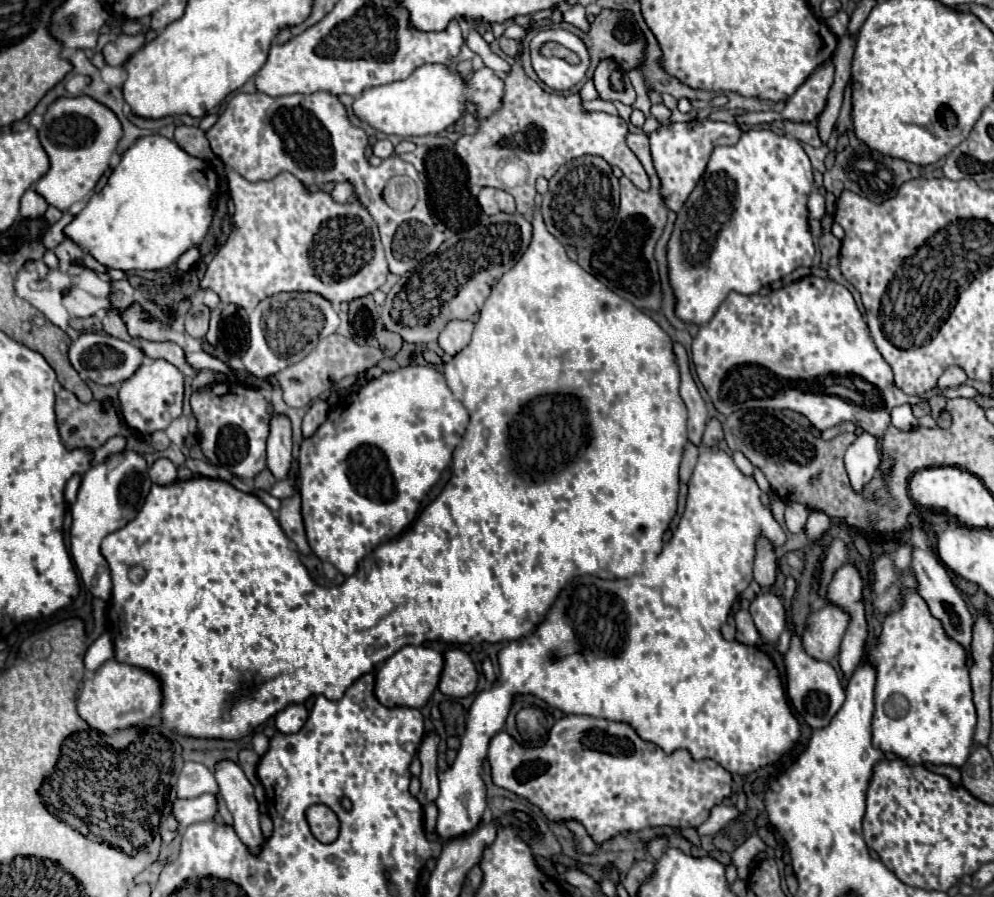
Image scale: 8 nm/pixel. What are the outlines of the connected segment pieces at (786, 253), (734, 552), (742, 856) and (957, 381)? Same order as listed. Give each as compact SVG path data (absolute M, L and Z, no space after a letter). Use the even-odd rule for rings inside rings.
M761 129L761 131L743 133L737 145L713 149L713 155L709 159L709 165L707 165L703 177L699 179L697 187L693 189L693 193L689 195L689 199L685 201L681 211L677 213L675 227L673 227L673 233L671 233L669 243L667 243L669 285L671 285L673 295L675 295L675 315L685 323L705 325L713 317L713 313L719 309L719 305L727 297L727 293L737 291L737 293L743 293L743 295L753 295L763 285L771 285L775 281L781 281L785 275L789 275L797 267L811 267L813 255L815 255L815 243L813 243L809 223L807 223L807 197L809 197L811 189L813 189L813 169L811 169L807 153L803 151L803 147L799 145L797 139L789 139L789 137L783 137L783 135L775 135L773 131Z
M701 449L699 453L699 461L695 465L695 471L691 475L689 481L689 497L687 497L687 507L683 513L683 519L677 527L677 531L673 533L671 541L663 547L661 555L657 557L655 565L649 567L643 575L635 575L631 579L617 579L617 581L605 581L593 575L583 575L573 579L569 585L565 585L565 589L559 593L559 597L555 599L555 603L551 605L549 613L545 615L545 621L527 637L521 637L517 641L509 641L497 655L499 659L499 679L485 691L481 691L473 705L469 707L467 713L467 727L465 727L465 735L461 739L461 747L459 753L453 761L453 765L439 775L441 781L441 793L437 797L437 807L439 807L439 819L437 819L437 833L443 839L453 839L453 837L461 837L469 831L473 831L485 811L485 783L481 779L481 765L487 757L487 747L489 741L493 739L495 733L499 733L505 725L505 719L509 715L511 703L513 703L513 695L535 695L539 699L543 699L547 705L567 713L567 715L591 715L591 717L603 717L609 721L621 721L627 723L635 729L635 733L643 739L643 741L651 741L655 745L659 745L665 753L673 753L675 749L689 749L693 759L713 759L717 761L721 767L725 767L729 773L737 773L737 775L751 775L767 765L773 765L775 761L779 761L785 753L789 753L793 749L793 745L799 741L801 735L801 725L791 709L791 703L787 699L785 687L781 683L779 671L773 663L773 659L769 659L769 655L765 655L761 649L757 647L749 647L737 641L727 641L721 635L721 626L727 621L729 611L733 601L739 597L741 591L747 589L747 585L753 581L753 561L755 561L755 543L757 539L771 539L771 545L777 549L787 541L787 535L783 531L783 527L777 523L777 519L773 517L771 509L767 505L761 503L761 489L755 481L753 475L743 475L737 465L733 463L731 455L727 455L723 449Z
M751 835L732 853L732 862L734 865L737 865L740 879L748 879L750 874L749 863L751 863L760 850L764 851L766 849L765 843L761 840L757 835Z
M951 365L951 367L947 367L941 373L941 377L937 381L937 389L953 389L953 387L959 387L961 383L965 383L965 379L967 379L965 371L961 367L957 367L957 365Z

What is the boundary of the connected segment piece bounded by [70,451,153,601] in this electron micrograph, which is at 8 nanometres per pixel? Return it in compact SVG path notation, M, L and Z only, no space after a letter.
M121 451L109 455L103 463L91 465L89 471L85 471L81 477L77 501L75 505L71 505L73 527L70 529L70 555L73 555L85 587L103 601L111 597L111 571L109 563L101 555L101 541L109 533L125 527L133 517L137 517L137 501L141 511L141 505L145 503L151 485L153 483L149 479L149 465L145 457L135 451Z

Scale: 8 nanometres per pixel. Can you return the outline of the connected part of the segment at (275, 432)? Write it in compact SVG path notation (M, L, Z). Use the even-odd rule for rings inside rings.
M285 415L271 419L271 433L267 441L267 467L277 481L287 479L291 469L291 425Z

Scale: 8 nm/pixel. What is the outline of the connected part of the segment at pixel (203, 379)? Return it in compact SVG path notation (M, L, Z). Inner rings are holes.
M201 369L195 377L193 377L193 381L191 381L191 385L193 385L193 389L201 389L201 387L207 387L207 385L211 385L213 381L215 381L215 371L211 371L211 369Z

